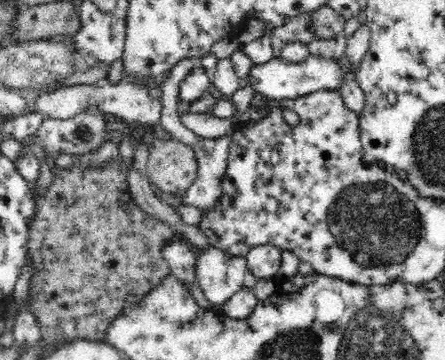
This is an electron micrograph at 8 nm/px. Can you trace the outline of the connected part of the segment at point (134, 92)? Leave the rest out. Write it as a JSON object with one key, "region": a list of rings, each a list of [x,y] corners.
{"region":[[[121,77],[120,84],[86,84],[80,86],[62,87],[60,89],[42,92],[35,102],[35,110],[40,111],[46,118],[68,120],[84,110],[88,105],[100,105],[104,113],[113,114],[117,118],[122,118],[131,123],[132,129],[152,127],[158,124],[161,102],[159,96],[162,89],[146,91],[135,86],[129,79]]]}

